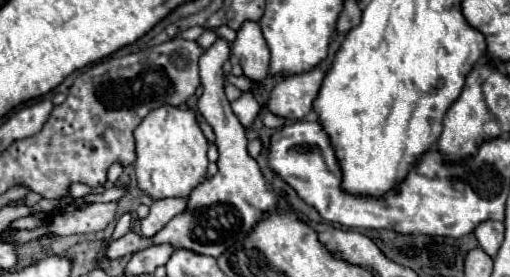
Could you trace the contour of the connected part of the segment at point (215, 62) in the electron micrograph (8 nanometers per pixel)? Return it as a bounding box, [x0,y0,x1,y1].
[106,38,282,260]

